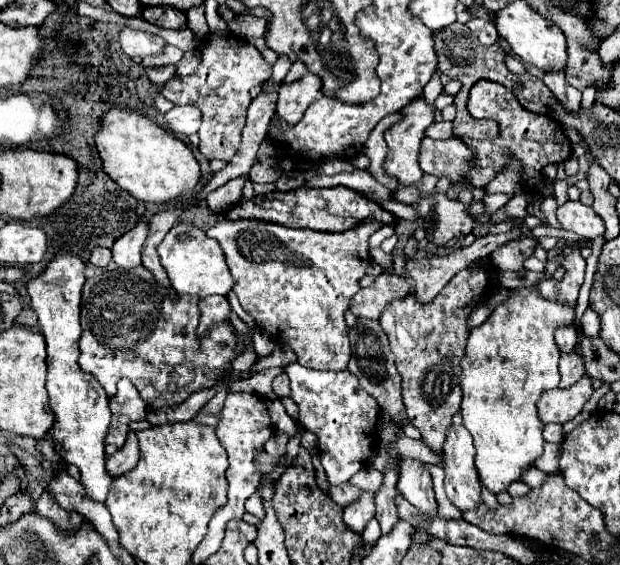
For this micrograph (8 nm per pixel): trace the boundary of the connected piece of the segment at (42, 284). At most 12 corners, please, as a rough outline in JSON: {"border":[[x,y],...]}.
{"border":[[84,262],[28,280],[48,348],[52,438],[104,502],[110,408],[78,364]]}

